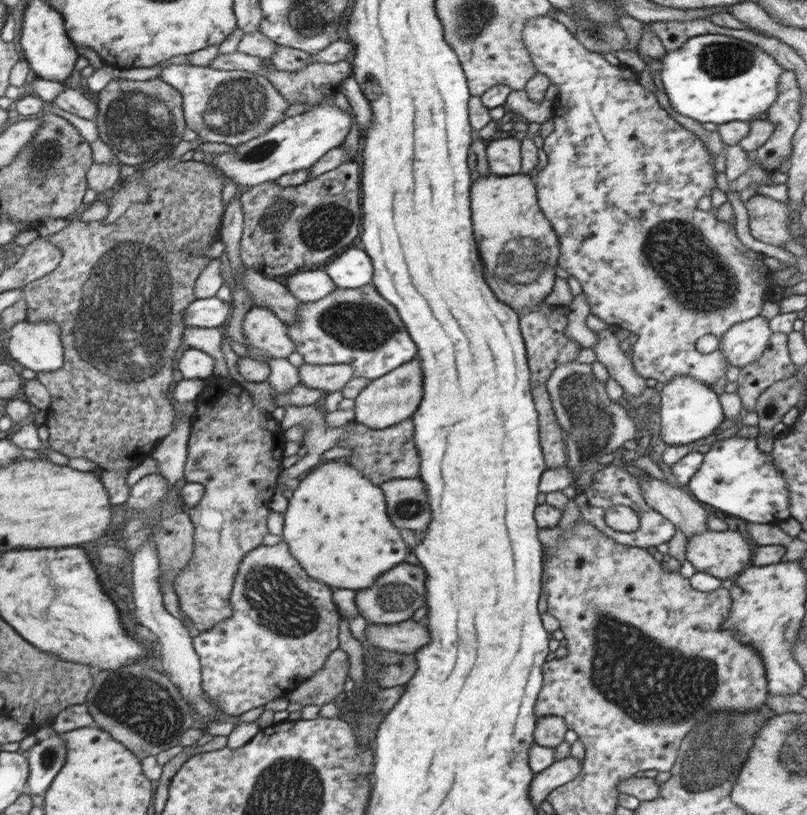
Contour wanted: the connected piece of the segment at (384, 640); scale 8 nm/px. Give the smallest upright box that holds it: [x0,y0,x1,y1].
[365,621,429,655]

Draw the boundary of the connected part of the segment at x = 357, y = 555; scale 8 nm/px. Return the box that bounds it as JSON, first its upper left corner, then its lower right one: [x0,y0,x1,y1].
[284,459,407,590]

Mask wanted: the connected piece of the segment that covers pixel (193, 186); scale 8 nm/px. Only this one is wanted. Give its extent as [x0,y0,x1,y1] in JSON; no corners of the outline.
[24,156,226,472]

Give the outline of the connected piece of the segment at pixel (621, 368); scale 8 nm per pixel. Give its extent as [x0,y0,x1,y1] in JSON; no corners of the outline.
[591,329,645,396]

